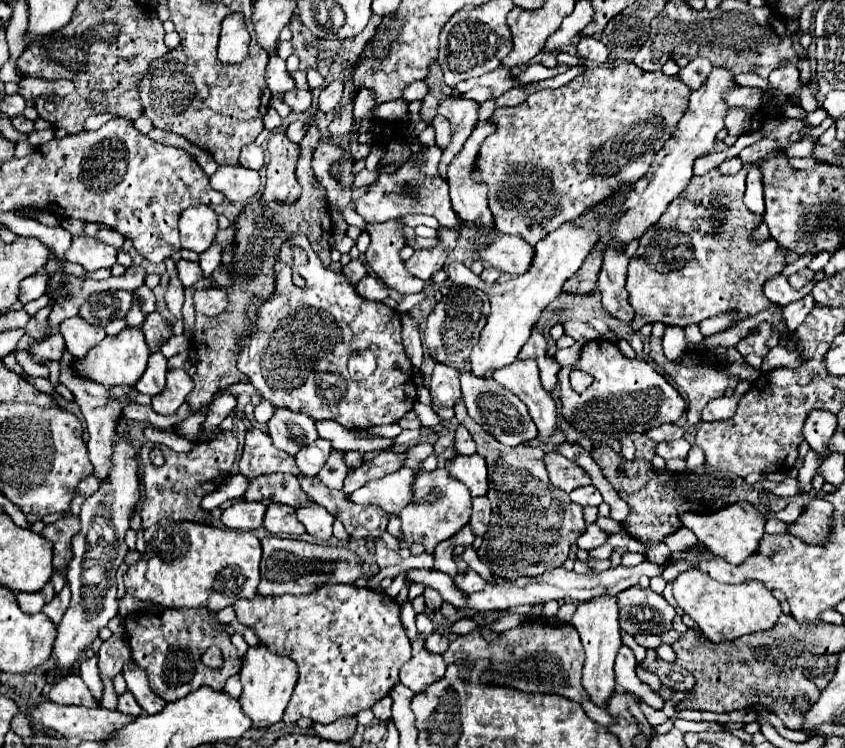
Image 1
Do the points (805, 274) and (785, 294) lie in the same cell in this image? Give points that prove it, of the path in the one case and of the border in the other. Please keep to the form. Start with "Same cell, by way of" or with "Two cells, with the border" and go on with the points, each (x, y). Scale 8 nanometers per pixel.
Two cells, with the border (788, 278), (790, 285), (794, 289), (801, 289), (804, 285), (806, 285), (806, 283), (809, 283), (813, 279), (815, 273)

